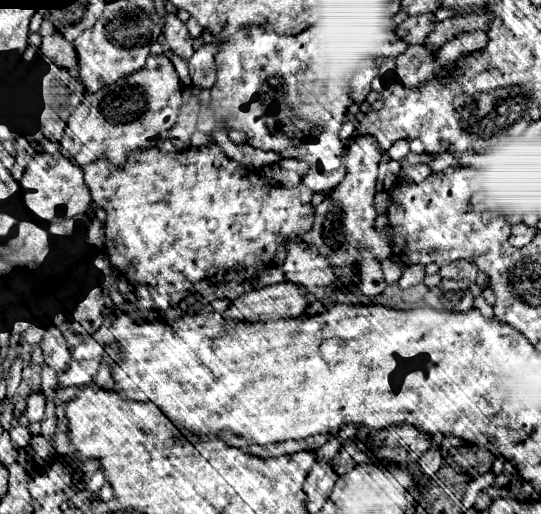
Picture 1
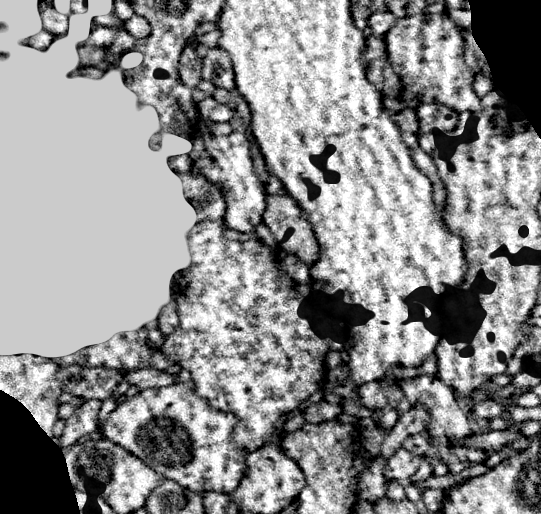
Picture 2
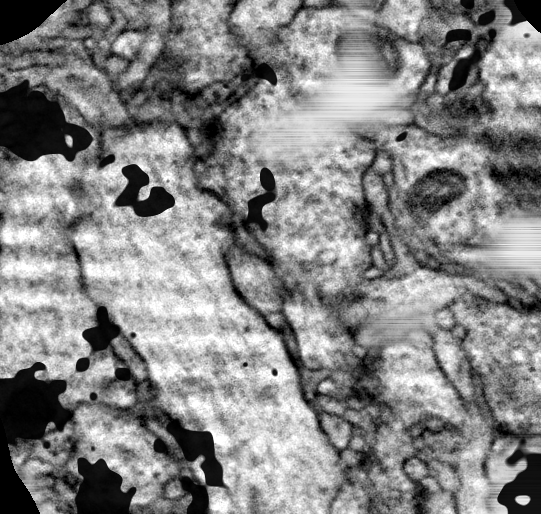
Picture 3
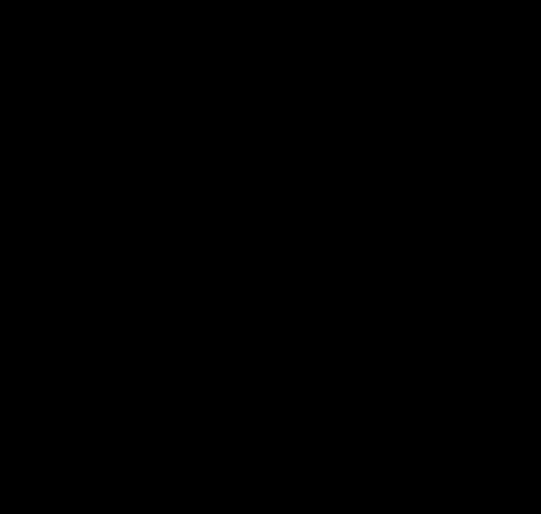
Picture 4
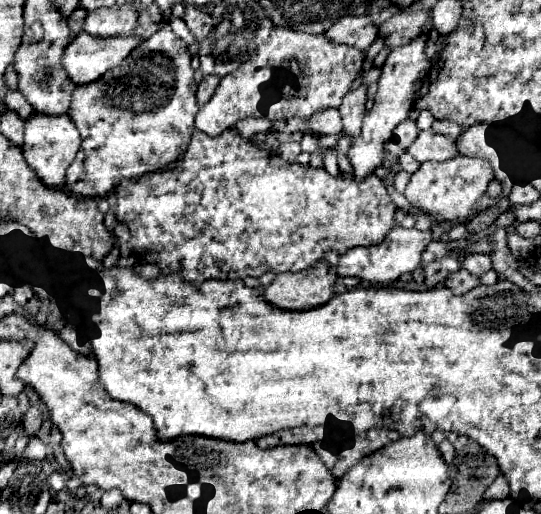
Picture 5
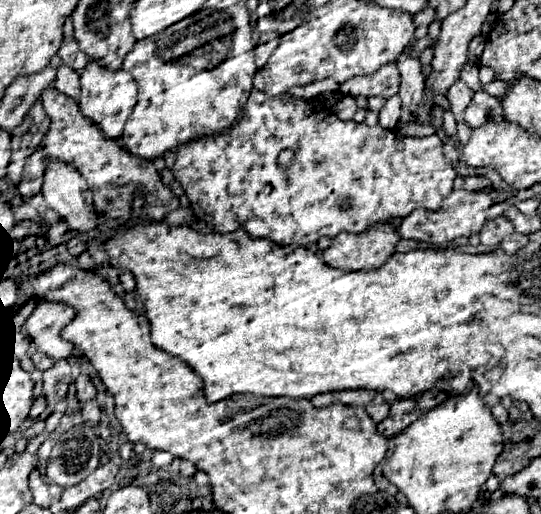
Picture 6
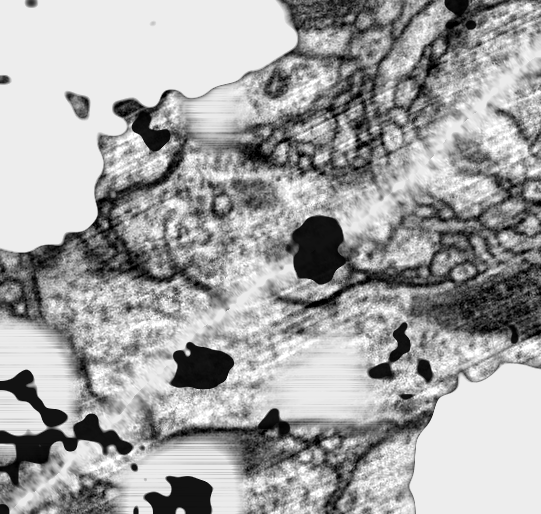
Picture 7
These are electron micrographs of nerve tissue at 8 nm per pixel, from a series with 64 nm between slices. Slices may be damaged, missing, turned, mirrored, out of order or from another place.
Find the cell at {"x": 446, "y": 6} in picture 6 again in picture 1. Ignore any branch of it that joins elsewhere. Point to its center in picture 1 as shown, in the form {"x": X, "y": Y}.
{"x": 414, "y": 29}

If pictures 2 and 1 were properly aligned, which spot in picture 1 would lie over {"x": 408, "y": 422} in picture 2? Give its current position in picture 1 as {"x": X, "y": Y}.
{"x": 51, "y": 337}

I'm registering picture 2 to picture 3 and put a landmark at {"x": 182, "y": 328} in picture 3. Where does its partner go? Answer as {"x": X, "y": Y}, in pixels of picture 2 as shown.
{"x": 365, "y": 181}

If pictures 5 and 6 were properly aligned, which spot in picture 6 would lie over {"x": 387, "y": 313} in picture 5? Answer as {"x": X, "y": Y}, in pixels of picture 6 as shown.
{"x": 443, "y": 275}

